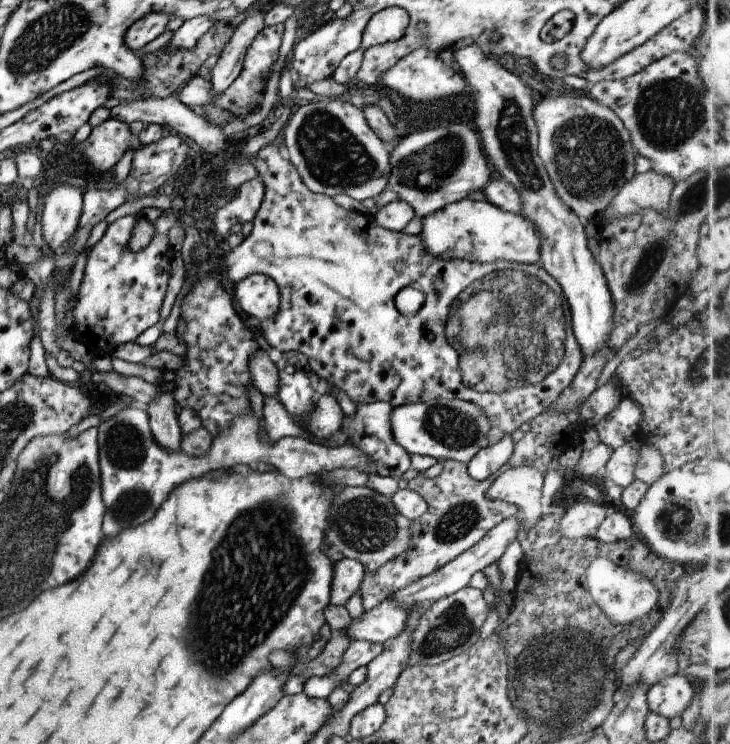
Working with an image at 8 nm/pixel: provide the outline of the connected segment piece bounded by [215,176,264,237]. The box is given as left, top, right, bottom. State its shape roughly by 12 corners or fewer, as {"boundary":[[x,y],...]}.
{"boundary":[[257,176],[244,181],[238,196],[215,216],[215,230],[252,222],[264,198]]}

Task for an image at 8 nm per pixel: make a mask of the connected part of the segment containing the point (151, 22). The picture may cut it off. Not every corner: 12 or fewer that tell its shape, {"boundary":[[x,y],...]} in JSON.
{"boundary":[[162,12],[143,16],[127,29],[132,52],[164,33],[171,16]]}

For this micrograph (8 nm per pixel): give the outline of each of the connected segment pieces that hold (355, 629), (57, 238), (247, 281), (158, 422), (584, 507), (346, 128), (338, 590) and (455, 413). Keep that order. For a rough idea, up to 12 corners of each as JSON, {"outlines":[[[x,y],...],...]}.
{"outlines":[[[384,601],[352,618],[350,640],[383,644],[406,628],[408,608]],[[58,184],[42,212],[44,245],[59,252],[78,228],[82,190]],[[254,273],[239,280],[233,299],[260,322],[278,314],[281,291]],[[168,377],[148,404],[151,437],[168,452],[182,452],[176,400]],[[599,501],[574,502],[560,518],[560,534],[595,538],[610,510]],[[348,99],[298,103],[286,157],[312,192],[388,189],[390,149]],[[348,557],[334,563],[330,602],[345,606],[367,571]],[[436,399],[390,414],[408,454],[468,463],[490,444],[475,404]]]}

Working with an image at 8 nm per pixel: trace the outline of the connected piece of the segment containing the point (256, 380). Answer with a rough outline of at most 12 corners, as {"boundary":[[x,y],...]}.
{"boundary":[[263,349],[250,360],[252,383],[278,396],[278,370]]}

